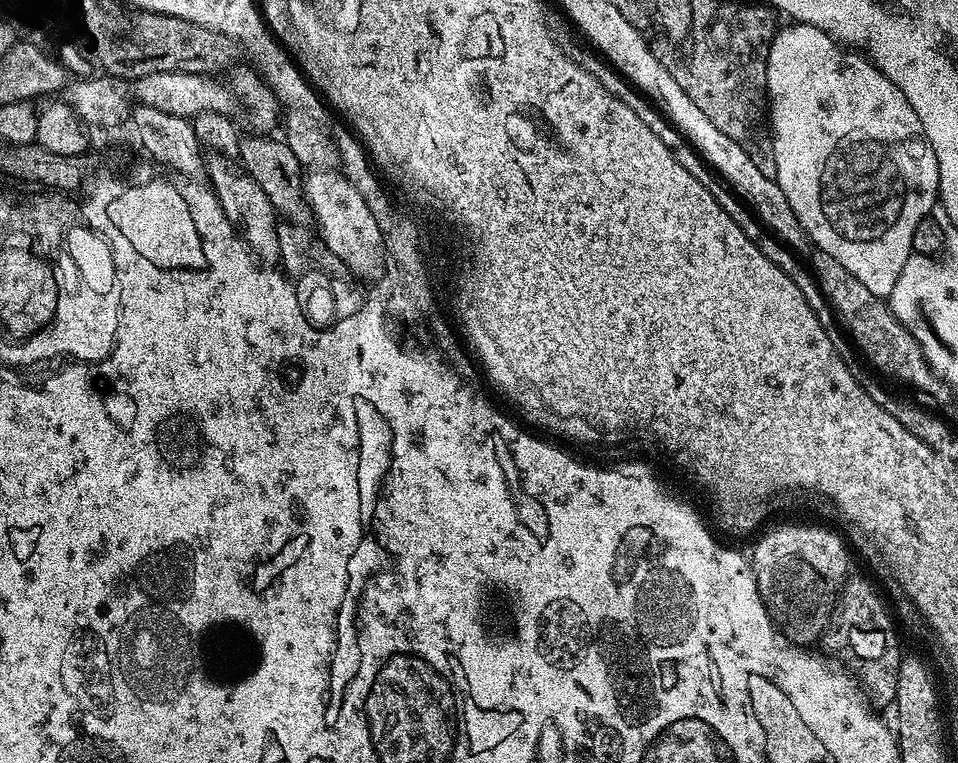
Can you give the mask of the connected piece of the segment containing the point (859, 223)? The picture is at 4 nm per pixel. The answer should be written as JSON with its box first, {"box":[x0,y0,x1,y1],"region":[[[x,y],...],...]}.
{"box":[766,22,940,298],"region":[[[792,22],[787,26],[789,28],[781,27],[775,33],[769,48],[769,60],[766,66],[774,157],[816,158],[816,168],[818,166],[826,168],[826,188],[824,190],[828,190],[828,194],[836,194],[836,228],[840,228],[838,224],[842,224],[842,246],[836,246],[835,261],[838,262],[838,266],[850,270],[850,274],[854,274],[854,278],[858,278],[858,282],[862,282],[862,286],[866,286],[870,294],[881,298],[891,297],[894,282],[898,282],[898,274],[902,274],[902,266],[906,266],[906,262],[914,254],[912,243],[919,223],[931,217],[934,212],[932,207],[934,209],[937,207],[940,195],[938,158],[934,158],[934,150],[930,146],[928,135],[924,132],[922,122],[918,122],[918,114],[914,114],[914,106],[910,106],[906,94],[902,94],[902,90],[898,90],[898,86],[894,86],[894,82],[890,82],[890,78],[886,78],[886,74],[882,74],[882,70],[878,70],[867,56],[856,50],[845,50],[832,37],[809,24]]]}

